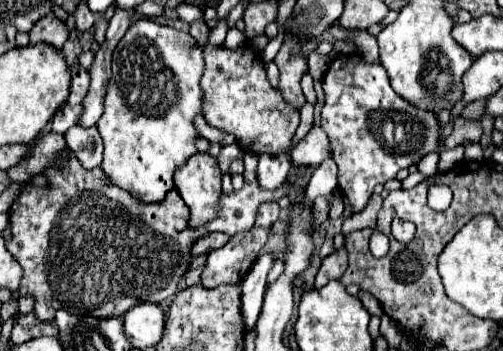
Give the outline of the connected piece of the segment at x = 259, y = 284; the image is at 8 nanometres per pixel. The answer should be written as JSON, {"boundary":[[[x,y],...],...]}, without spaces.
{"boundary":[[[262,254],[252,270],[248,272],[248,278],[244,278],[244,282],[240,284],[242,288],[242,320],[244,320],[244,330],[246,334],[254,328],[258,316],[260,316],[260,310],[262,310],[262,300],[264,300],[264,290],[266,290],[266,276],[268,276],[268,270],[272,266],[274,258],[270,254]]]}

